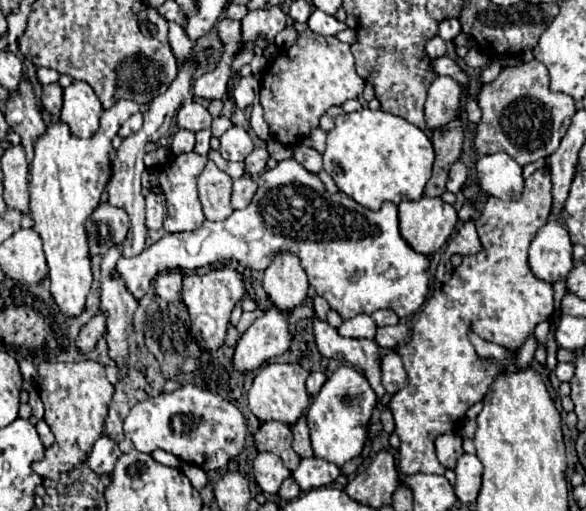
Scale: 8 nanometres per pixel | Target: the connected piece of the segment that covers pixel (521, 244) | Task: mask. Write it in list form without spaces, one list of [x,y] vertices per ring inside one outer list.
[[[540,168],[526,180],[520,198],[504,202],[500,198],[490,196],[486,200],[480,218],[476,220],[476,230],[482,242],[482,250],[464,256],[462,264],[454,270],[452,278],[442,286],[442,290],[432,294],[420,318],[412,326],[412,336],[408,344],[398,350],[408,374],[408,384],[392,396],[388,406],[394,414],[396,434],[400,436],[402,442],[398,450],[398,466],[402,474],[406,476],[418,472],[444,474],[446,468],[438,462],[434,450],[436,438],[440,434],[458,432],[466,410],[484,398],[488,386],[492,384],[492,378],[496,378],[496,366],[492,366],[492,362],[480,362],[480,358],[476,358],[476,350],[468,334],[476,330],[476,334],[480,334],[480,338],[484,338],[486,342],[496,342],[506,350],[518,352],[522,344],[528,340],[528,336],[532,336],[534,328],[554,314],[552,286],[548,282],[538,280],[528,266],[528,246],[536,236],[538,228],[544,226],[552,206],[550,190],[552,190],[550,172],[546,168]]]

